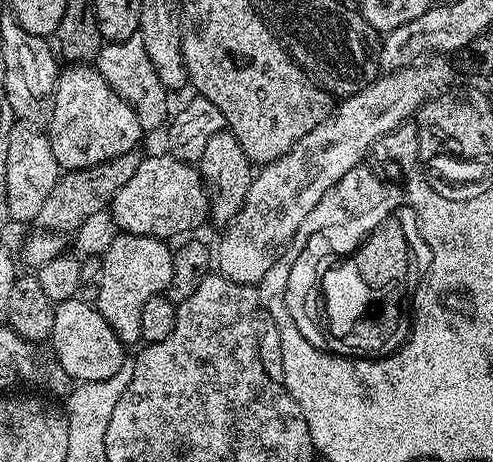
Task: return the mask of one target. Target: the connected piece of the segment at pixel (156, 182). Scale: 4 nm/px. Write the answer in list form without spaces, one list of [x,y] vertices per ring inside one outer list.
[[[171,154],[140,158],[137,173],[117,189],[111,198],[109,212],[120,232],[128,235],[151,235],[171,241],[174,235],[186,236],[198,223],[209,219],[209,192],[198,166],[175,160]]]

